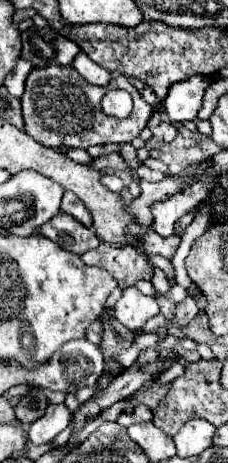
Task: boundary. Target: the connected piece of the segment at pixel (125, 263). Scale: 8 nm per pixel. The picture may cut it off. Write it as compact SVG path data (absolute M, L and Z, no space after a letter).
M100 242L98 248L86 252L80 256L84 264L98 266L108 270L118 286L124 290L128 286L134 286L138 280L150 280L152 268L146 262L146 256L142 256L134 246L122 246L114 248L106 242Z

